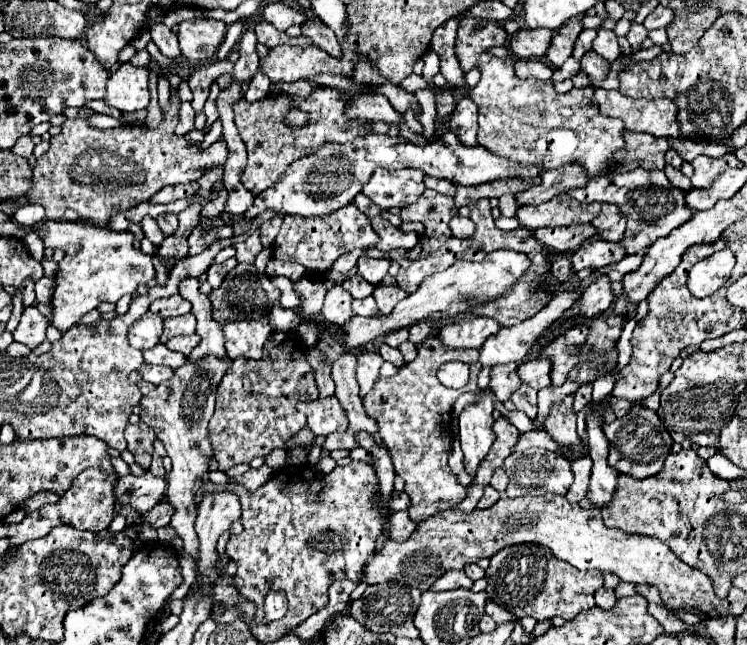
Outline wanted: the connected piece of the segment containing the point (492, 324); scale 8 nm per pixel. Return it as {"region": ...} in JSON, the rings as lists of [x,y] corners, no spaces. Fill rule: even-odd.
{"region":[[[475,317],[445,325],[437,337],[449,349],[481,349],[485,339],[499,331],[499,323],[489,317]]]}

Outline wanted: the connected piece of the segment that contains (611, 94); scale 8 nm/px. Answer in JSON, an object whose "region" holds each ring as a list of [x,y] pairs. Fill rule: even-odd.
{"region":[[[595,89],[593,103],[599,105],[599,113],[607,117],[619,117],[627,131],[643,131],[655,137],[679,137],[677,105],[669,99],[631,99],[619,91]]]}

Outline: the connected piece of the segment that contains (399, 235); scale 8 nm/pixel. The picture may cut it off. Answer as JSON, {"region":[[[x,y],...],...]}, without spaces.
{"region":[[[373,217],[371,219],[373,229],[377,231],[377,235],[381,237],[381,241],[377,243],[377,249],[381,251],[393,251],[393,249],[413,249],[417,243],[417,233],[405,233],[397,227],[393,227],[387,219],[383,217]]]}

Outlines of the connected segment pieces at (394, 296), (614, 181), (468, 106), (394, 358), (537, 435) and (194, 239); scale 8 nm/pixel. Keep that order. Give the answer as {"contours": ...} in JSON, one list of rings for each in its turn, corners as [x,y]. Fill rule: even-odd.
{"contours":[[[[377,285],[375,291],[373,291],[373,297],[377,301],[377,309],[381,315],[385,313],[391,313],[391,309],[407,297],[407,293],[399,287],[389,287],[389,285]]],[[[633,169],[629,173],[619,173],[617,177],[613,175],[601,175],[601,177],[591,177],[589,183],[581,189],[569,191],[577,201],[581,203],[615,203],[619,205],[621,213],[627,219],[627,231],[625,237],[621,239],[621,245],[625,245],[625,251],[629,255],[639,253],[643,247],[649,247],[655,243],[655,239],[669,235],[675,227],[683,225],[689,221],[695,211],[687,205],[685,201],[685,191],[673,187],[663,171],[647,171],[647,169]]],[[[461,95],[461,99],[455,105],[455,111],[449,121],[449,129],[461,137],[467,145],[477,143],[477,105],[473,105],[473,99],[469,95]]],[[[381,345],[379,347],[381,349],[381,357],[385,359],[385,361],[391,361],[393,365],[397,365],[397,367],[401,367],[405,361],[403,361],[403,357],[401,357],[401,353],[399,353],[399,349],[395,349],[395,347],[389,347],[389,345]]],[[[529,431],[529,433],[523,433],[521,435],[521,441],[515,445],[515,451],[523,451],[523,449],[529,449],[529,447],[543,447],[543,449],[549,449],[549,451],[564,452],[545,431]]],[[[199,217],[197,227],[193,229],[193,233],[189,235],[189,255],[197,255],[201,253],[205,247],[209,247],[213,241],[223,239],[223,237],[231,237],[233,229],[229,225],[221,225],[221,227],[207,227],[211,219],[209,217]]]]}

